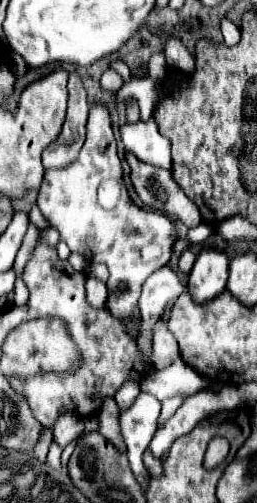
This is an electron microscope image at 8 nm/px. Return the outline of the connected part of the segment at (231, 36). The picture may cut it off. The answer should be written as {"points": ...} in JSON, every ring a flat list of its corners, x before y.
{"points":[[222,19,220,29,222,29,222,35,224,35,224,45,228,45,228,47,238,45,238,41,240,41,240,29,230,19]]}

